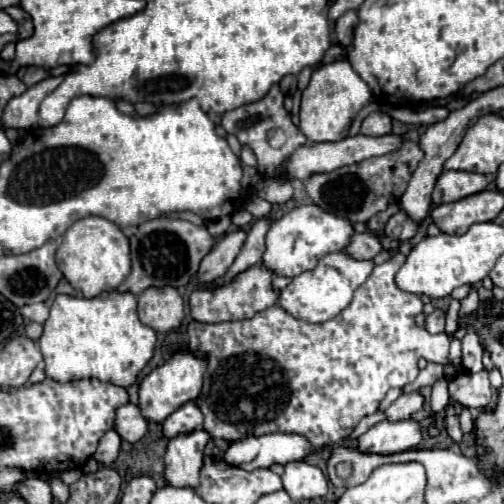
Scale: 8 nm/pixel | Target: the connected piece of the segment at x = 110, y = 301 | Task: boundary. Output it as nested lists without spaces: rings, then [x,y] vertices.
[[[102,293],[94,299],[86,297],[70,297],[70,295],[56,295],[50,317],[44,323],[44,333],[40,337],[40,349],[44,355],[46,375],[58,383],[68,383],[74,379],[96,377],[100,381],[108,381],[120,387],[130,387],[136,383],[140,371],[148,365],[156,349],[156,331],[142,325],[138,319],[138,299],[132,293]]]

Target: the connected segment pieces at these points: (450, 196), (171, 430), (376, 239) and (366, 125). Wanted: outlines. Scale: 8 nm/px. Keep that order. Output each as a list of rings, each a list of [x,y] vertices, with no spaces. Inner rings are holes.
[[[444,171],[438,177],[436,189],[432,193],[432,203],[442,205],[442,203],[452,203],[458,199],[464,199],[468,195],[480,193],[488,189],[490,179],[480,175],[480,173],[464,173],[464,171]]]
[[[188,401],[180,409],[176,409],[172,415],[166,417],[166,421],[162,423],[162,433],[164,433],[164,437],[172,439],[180,433],[188,433],[188,431],[202,427],[202,419],[204,417],[202,417],[200,409],[196,407],[196,403]]]
[[[366,229],[366,231],[354,235],[350,245],[344,251],[356,259],[374,259],[382,251],[382,237],[384,235]]]
[[[378,111],[370,113],[360,125],[362,135],[378,137],[378,135],[388,135],[390,131],[392,131],[392,119],[388,115],[384,115],[384,113],[378,113]]]

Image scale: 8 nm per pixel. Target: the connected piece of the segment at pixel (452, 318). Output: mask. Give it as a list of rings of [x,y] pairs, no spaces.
[[[452,301],[448,307],[448,317],[446,317],[446,333],[454,335],[458,329],[458,309],[460,309],[460,301]]]

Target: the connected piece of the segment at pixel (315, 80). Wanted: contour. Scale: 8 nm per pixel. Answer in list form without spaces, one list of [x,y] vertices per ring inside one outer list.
[[[338,59],[318,67],[312,73],[308,87],[302,91],[302,105],[300,105],[300,131],[314,143],[322,141],[340,141],[348,133],[352,119],[358,111],[368,105],[372,93],[362,77],[352,69],[346,59]]]

